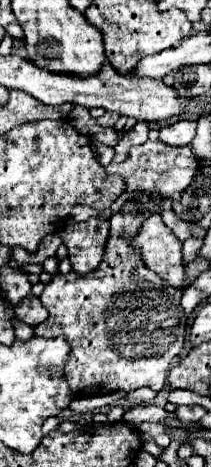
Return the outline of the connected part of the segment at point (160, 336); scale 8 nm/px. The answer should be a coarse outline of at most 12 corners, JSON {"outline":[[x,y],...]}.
{"outline":[[110,217],[100,265],[54,273],[34,335],[68,339],[78,397],[160,391],[188,319]]}

